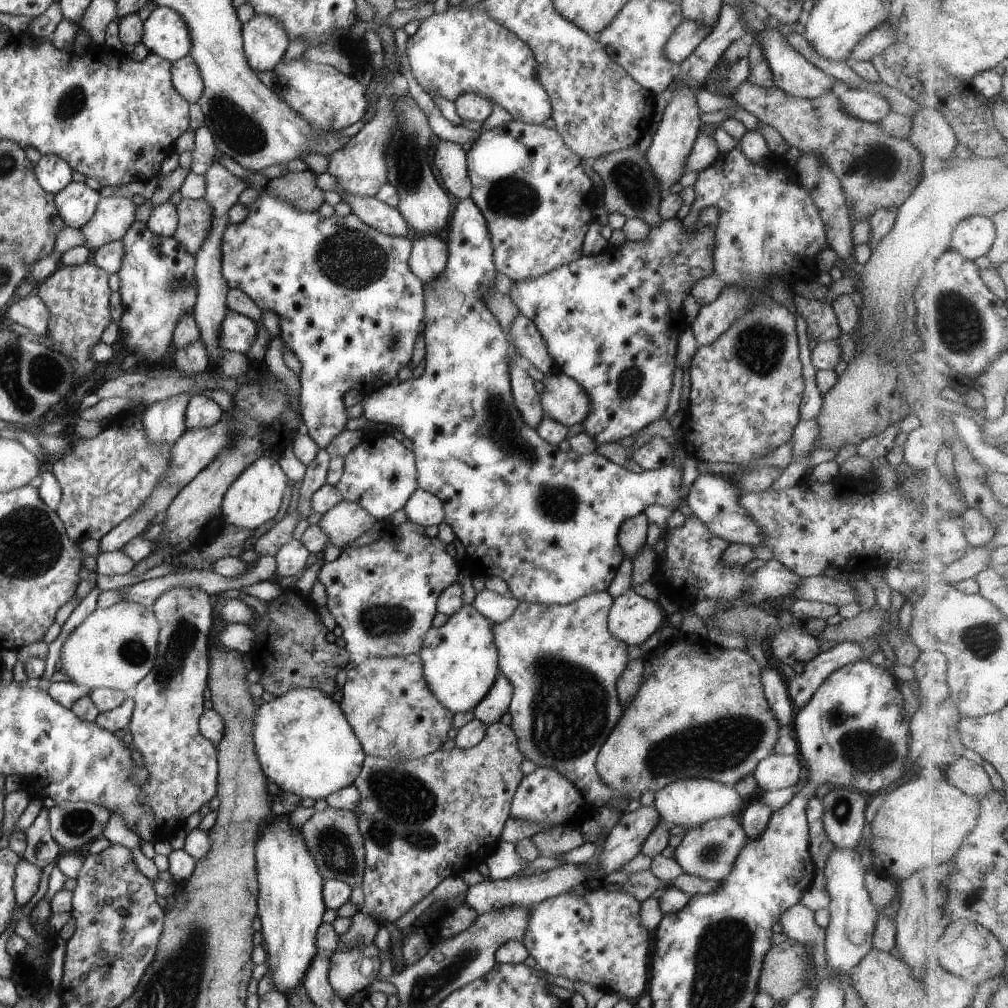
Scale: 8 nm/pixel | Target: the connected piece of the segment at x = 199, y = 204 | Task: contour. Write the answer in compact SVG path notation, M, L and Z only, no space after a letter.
M182 197L176 206L177 224L172 237L194 255L206 240L212 221L211 207L206 200Z

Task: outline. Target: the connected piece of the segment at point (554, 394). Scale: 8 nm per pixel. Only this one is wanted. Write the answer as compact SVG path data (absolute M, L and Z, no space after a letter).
M554 371L544 374L541 382L540 403L545 415L566 427L589 416L587 393L572 378Z

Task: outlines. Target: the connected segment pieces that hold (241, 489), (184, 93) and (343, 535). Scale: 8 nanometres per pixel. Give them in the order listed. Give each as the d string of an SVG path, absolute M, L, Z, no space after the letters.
M263 456L254 460L241 471L241 474L237 475L222 496L220 511L223 524L247 530L256 529L262 522L272 519L277 514L283 498L283 490L289 483L289 479L277 464L276 459Z
M182 56L170 63L170 77L173 88L188 102L197 102L203 90L203 83L193 59Z
M343 499L336 502L322 515L317 525L327 535L327 545L336 546L339 550L345 547L345 544L369 530L376 521L361 506Z

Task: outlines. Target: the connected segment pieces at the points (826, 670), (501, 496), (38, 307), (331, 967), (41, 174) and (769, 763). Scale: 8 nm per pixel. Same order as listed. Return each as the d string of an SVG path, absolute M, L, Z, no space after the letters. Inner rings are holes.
M841 641L829 649L817 653L810 661L803 664L800 675L791 680L785 679L786 689L792 702L805 706L821 681L836 668L857 662L867 654L855 641Z
M439 139L435 146L434 164L441 184L449 194L459 198L451 218L448 220L446 241L447 258L444 269L439 276L433 277L427 285L423 286L422 322L421 332L424 340L426 365L423 373L416 379L400 381L396 386L383 385L370 393L362 392L362 415L371 422L385 423L393 429L401 431L412 444L412 453L414 454L416 481L419 489L426 490L434 494L440 501L444 510L444 520L447 526L451 527L457 540L464 546L465 560L464 568L473 576L490 577L498 576L505 582L508 593L515 597L519 602L545 603L564 605L580 596L595 592L606 591L609 582L615 576L615 571L621 562L624 552L618 545L616 536L621 522L629 517L635 516L650 504L658 504L670 509L677 509L683 499L683 488L681 487L682 470L673 462L667 463L658 469L633 473L623 469L607 458L596 452L587 455L580 455L571 449L567 452L561 452L557 445L545 442L539 435L529 428L521 413L514 405L514 400L510 389L510 374L508 369L508 356L510 344L507 336L501 329L499 322L493 317L493 314L485 307L483 297L485 291L494 288L493 280L495 278L496 268L492 261L492 246L489 240L487 223L479 210L479 207L469 198L471 192L471 183L466 173L466 152L461 145L442 141Z
M25 295L20 300L11 302L7 308L4 317L9 322L16 322L25 328L29 328L32 338L36 339L36 334L46 332L49 311L45 303L37 296Z
M372 942L368 946L332 951L328 958L328 981L337 998L350 1002L367 990L377 979L380 950Z
M41 155L35 164L35 175L39 186L55 194L71 182L71 169L65 160L55 155Z
M771 753L762 758L751 773L759 792L762 792L795 786L801 768L795 755Z

